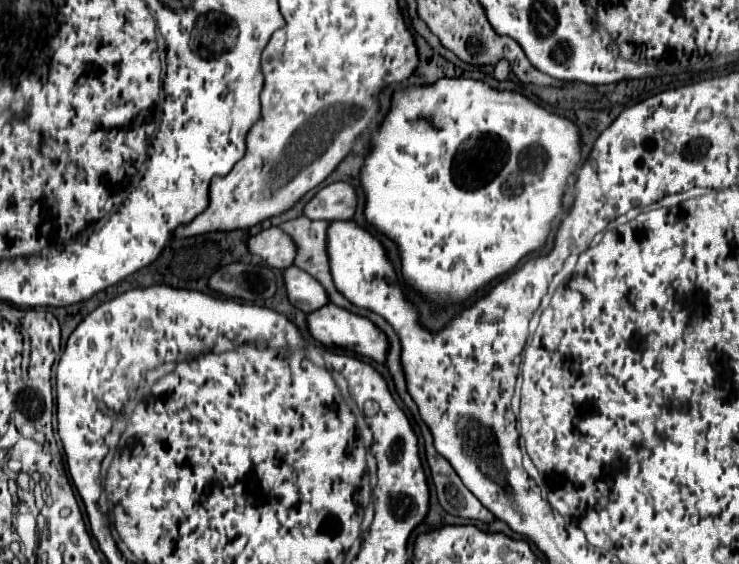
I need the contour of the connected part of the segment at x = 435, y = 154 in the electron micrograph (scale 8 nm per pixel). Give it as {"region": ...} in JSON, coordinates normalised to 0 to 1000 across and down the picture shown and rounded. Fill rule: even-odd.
{"region":[[[595,138],[585,152],[560,152],[552,160],[544,160],[533,167],[530,195],[525,199],[520,220],[503,245],[503,266],[498,280],[493,284],[490,294],[490,330],[495,340],[495,390],[509,401],[514,411],[528,418],[539,440],[541,440],[541,457],[544,457],[544,489],[547,496],[571,518],[576,528],[593,535],[593,539],[612,539],[612,535],[625,535],[636,528],[639,518],[668,496],[671,489],[690,482],[704,457],[709,457],[717,447],[725,447],[728,440],[736,436],[747,394],[760,372],[760,344],[769,316],[777,305],[777,294],[785,277],[785,259],[782,259],[782,227],[777,216],[744,202],[736,191],[725,188],[720,177],[701,163],[674,163],[666,160],[658,145],[650,142],[631,142],[631,138]]]}

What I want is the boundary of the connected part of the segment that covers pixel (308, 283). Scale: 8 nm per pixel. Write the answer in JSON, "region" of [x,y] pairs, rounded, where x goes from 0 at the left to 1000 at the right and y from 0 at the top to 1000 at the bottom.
{"region":[[[392,472],[390,479],[384,479],[384,500],[387,500],[392,535],[401,546],[411,550],[414,557],[419,557],[447,535],[436,504],[428,493],[422,493],[417,482],[411,482],[401,472]]]}

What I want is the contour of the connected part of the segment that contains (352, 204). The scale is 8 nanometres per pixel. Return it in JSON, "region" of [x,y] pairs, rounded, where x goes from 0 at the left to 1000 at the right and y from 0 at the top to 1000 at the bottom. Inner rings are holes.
{"region":[[[452,323],[438,330],[411,369],[422,390],[476,390],[484,365],[482,333],[471,323]]]}

